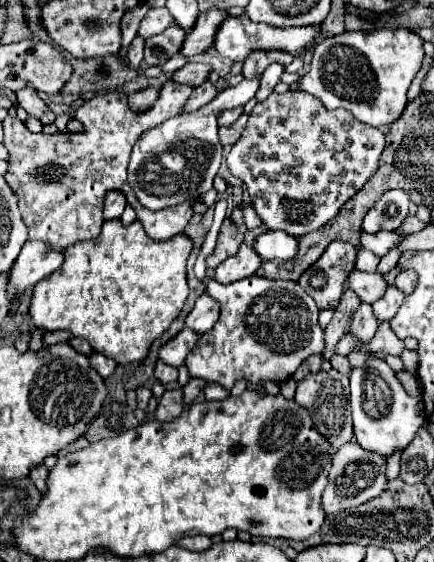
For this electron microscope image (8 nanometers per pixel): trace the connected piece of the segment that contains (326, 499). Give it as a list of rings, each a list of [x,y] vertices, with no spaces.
[[[349,442],[349,444],[341,446],[339,452],[333,456],[327,478],[329,478],[329,482],[323,492],[321,506],[323,506],[325,514],[331,516],[331,514],[347,510],[347,508],[357,508],[357,506],[369,502],[371,498],[377,498],[385,490],[385,486],[387,486],[385,458],[381,458],[379,454],[369,454],[359,444]]]

